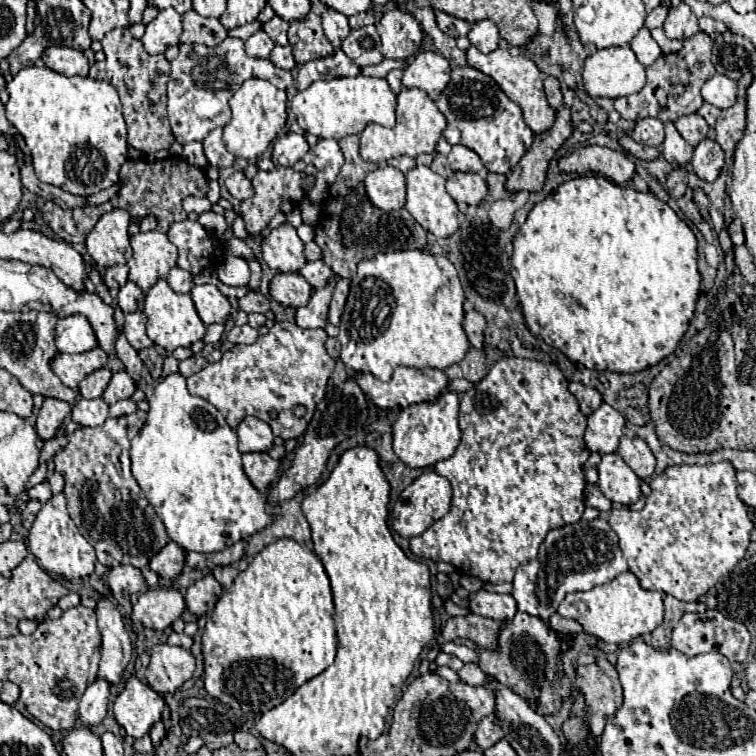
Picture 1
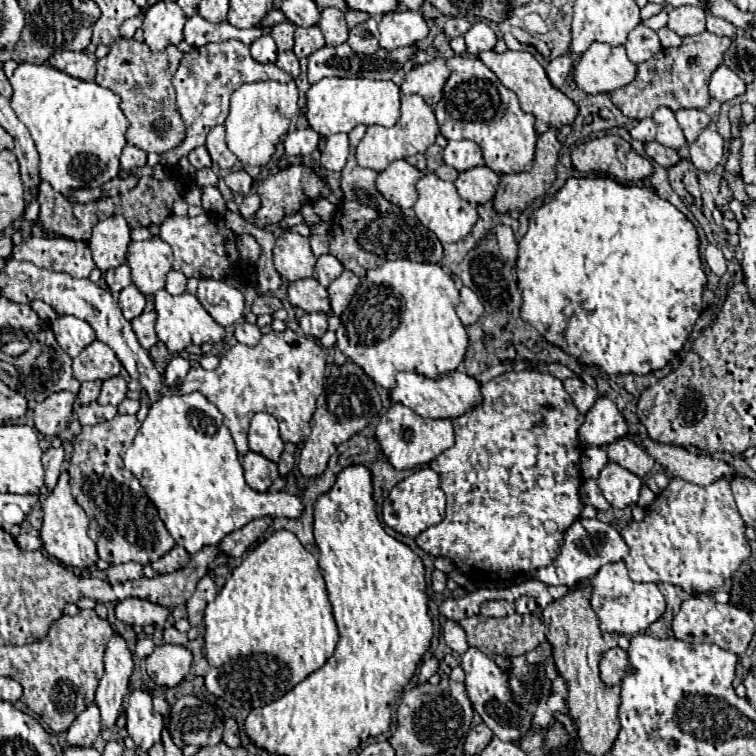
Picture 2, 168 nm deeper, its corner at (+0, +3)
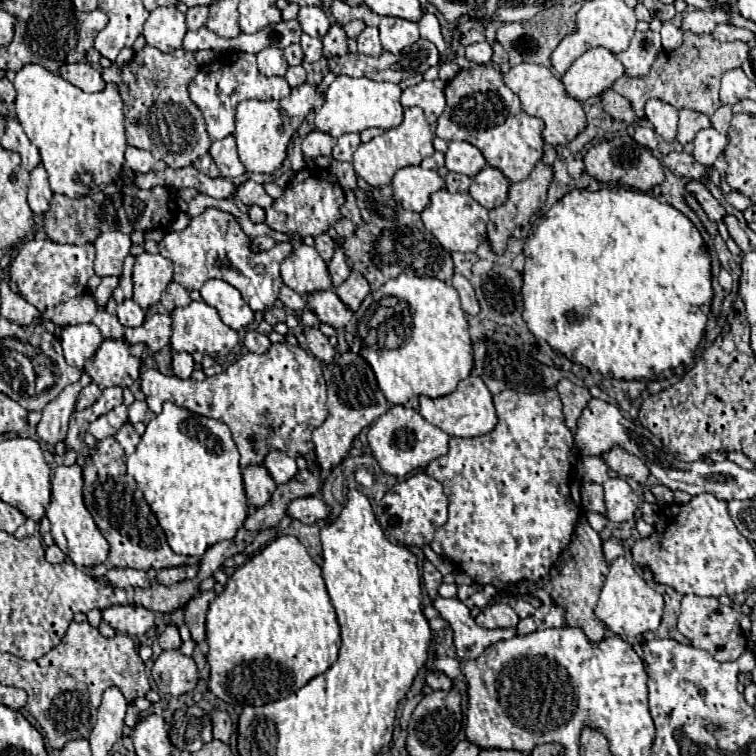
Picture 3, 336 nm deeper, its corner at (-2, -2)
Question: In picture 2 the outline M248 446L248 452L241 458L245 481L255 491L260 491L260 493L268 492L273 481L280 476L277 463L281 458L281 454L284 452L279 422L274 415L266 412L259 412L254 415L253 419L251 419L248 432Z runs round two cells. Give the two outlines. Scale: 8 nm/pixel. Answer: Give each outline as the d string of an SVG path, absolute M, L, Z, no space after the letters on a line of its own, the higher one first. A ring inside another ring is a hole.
M266 412L254 415L248 432L248 446L250 451L278 463L284 452L284 444L280 436L279 422L274 415Z
M248 450L241 460L245 481L255 491L268 492L273 481L280 476L277 464L259 453Z

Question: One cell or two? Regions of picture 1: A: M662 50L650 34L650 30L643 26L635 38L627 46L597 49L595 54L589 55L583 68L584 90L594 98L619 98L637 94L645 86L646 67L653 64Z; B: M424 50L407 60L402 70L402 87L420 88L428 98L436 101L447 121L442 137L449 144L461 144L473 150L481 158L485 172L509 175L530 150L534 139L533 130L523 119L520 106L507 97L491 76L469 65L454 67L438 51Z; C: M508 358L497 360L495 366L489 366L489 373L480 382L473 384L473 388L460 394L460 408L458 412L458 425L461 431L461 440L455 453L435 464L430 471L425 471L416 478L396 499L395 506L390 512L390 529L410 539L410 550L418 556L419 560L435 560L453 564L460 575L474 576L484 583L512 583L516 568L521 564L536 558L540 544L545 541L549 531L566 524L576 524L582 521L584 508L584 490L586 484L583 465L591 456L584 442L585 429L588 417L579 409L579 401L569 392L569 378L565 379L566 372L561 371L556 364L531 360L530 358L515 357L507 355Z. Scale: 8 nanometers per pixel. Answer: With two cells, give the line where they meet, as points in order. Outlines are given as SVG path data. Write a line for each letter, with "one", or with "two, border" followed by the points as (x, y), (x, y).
A: two, border (629, 45), (634, 55), (646, 66)
B: two, border (453, 66), (450, 71), (450, 79), (435, 100)
C: two, border (432, 469), (442, 475), (450, 484), (451, 497), (449, 508), (439, 519), (410, 539)

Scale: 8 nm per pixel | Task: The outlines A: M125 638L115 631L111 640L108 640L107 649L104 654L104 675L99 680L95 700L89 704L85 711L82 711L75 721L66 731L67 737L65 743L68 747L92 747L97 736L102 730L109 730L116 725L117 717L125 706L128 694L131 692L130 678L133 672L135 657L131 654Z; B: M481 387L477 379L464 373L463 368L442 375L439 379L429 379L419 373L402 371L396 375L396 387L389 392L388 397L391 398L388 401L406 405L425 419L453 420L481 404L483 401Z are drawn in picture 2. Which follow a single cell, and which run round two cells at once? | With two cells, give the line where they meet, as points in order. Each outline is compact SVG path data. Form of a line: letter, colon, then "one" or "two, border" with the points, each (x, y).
A: two, border (94, 702), (99, 712), (100, 727), (102, 729)
B: one

